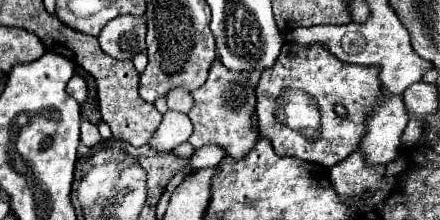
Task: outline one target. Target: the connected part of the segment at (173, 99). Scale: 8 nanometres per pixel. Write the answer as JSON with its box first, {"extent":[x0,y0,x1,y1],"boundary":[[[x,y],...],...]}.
{"extent":[167,89,193,113],"boundary":[[[175,89],[167,95],[167,107],[171,111],[179,111],[179,113],[189,113],[189,109],[193,107],[193,97],[187,91]]]}

